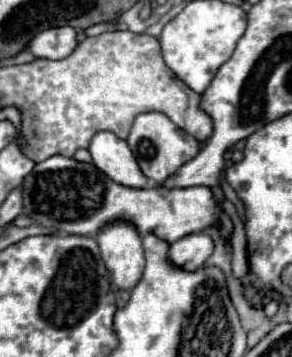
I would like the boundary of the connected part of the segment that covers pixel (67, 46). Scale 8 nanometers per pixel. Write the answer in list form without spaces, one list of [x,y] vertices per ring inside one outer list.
[[[53,27],[41,31],[31,43],[29,51],[43,59],[65,59],[77,47],[77,31],[73,27]]]

